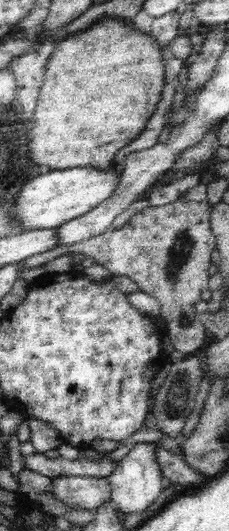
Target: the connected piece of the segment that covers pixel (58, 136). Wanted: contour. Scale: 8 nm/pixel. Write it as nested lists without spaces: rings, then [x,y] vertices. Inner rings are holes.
[[[100,18],[99,22],[94,22],[94,25],[91,25],[87,30],[68,36],[56,43],[55,49],[52,50],[52,55],[48,58],[43,87],[38,97],[35,114],[32,115],[32,120],[36,123],[36,127],[29,127],[30,139],[32,139],[30,141],[30,161],[34,165],[48,165],[48,171],[88,166],[100,171],[112,169],[115,166],[116,153],[126,145],[129,145],[142,133],[146,121],[149,121],[156,112],[157,105],[161,101],[162,89],[166,83],[164,67],[165,60],[162,58],[161,47],[154,39],[154,36],[138,30],[132,22],[118,18]]]

